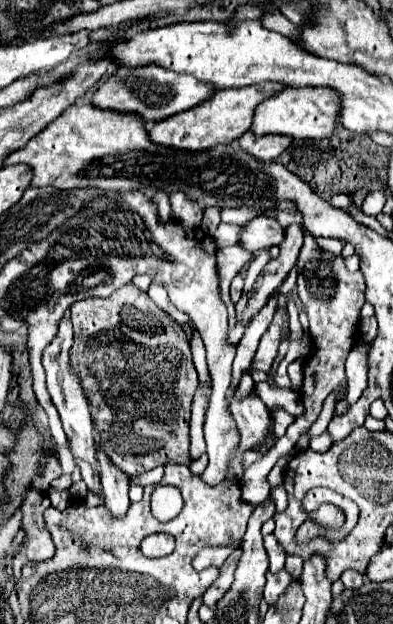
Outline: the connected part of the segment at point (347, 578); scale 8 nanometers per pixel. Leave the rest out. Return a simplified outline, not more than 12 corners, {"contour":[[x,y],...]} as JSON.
{"contour":[[346,570],[340,577],[346,589],[357,590],[363,575]]}

